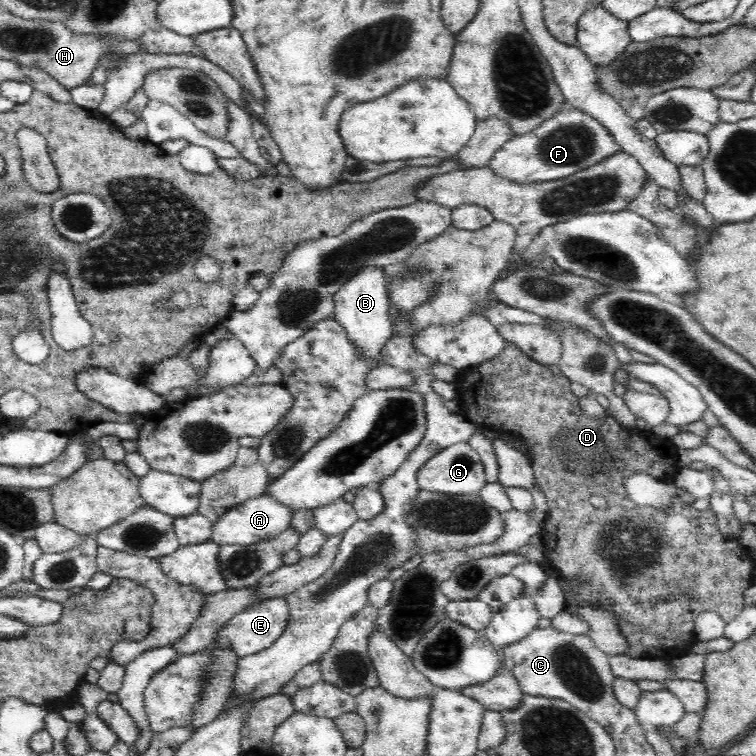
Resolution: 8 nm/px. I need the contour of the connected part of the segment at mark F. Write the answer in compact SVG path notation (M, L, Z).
M568 108L543 122L537 130L508 140L492 156L488 168L496 177L517 185L535 185L558 180L594 166L622 149L610 137L609 131L597 120L579 110Z

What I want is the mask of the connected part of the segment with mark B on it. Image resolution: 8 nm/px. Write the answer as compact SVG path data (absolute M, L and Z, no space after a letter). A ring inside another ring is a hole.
M368 266L360 269L355 278L348 280L334 295L334 302L335 312L332 318L342 325L353 349L368 365L369 370L386 364L387 354L384 352L395 328L390 318L390 297L387 294L384 270Z

